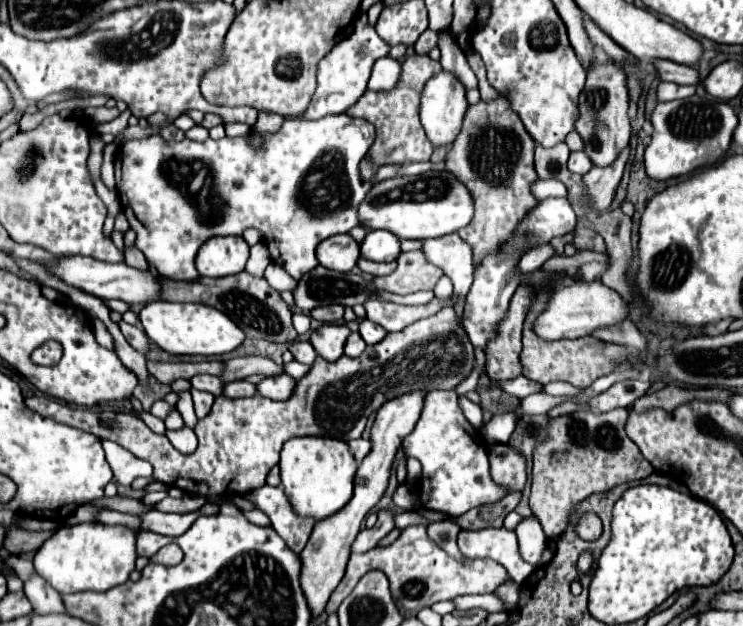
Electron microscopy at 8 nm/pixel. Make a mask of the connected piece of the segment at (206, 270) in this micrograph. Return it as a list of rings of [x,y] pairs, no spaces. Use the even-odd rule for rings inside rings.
[[[212,237],[196,255],[196,269],[202,277],[228,277],[246,267],[250,247],[242,237]]]

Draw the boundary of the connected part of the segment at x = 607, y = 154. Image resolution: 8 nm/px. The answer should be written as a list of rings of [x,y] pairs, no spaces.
[[[612,61],[596,63],[588,69],[588,79],[580,95],[580,119],[576,131],[584,139],[584,151],[598,167],[608,167],[628,147],[630,119],[628,119],[628,89],[626,73]]]

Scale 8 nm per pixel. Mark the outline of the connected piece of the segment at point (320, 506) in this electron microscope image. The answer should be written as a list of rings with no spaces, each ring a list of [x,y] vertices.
[[[294,437],[284,443],[280,453],[282,489],[290,499],[296,515],[322,521],[340,511],[352,499],[354,475],[358,463],[354,461],[346,443],[328,437]]]

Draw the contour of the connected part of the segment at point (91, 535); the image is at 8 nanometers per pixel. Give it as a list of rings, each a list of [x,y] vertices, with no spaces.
[[[80,523],[74,527],[62,527],[36,551],[34,569],[60,593],[108,591],[126,583],[134,571],[138,557],[136,535],[138,531],[126,525]]]

